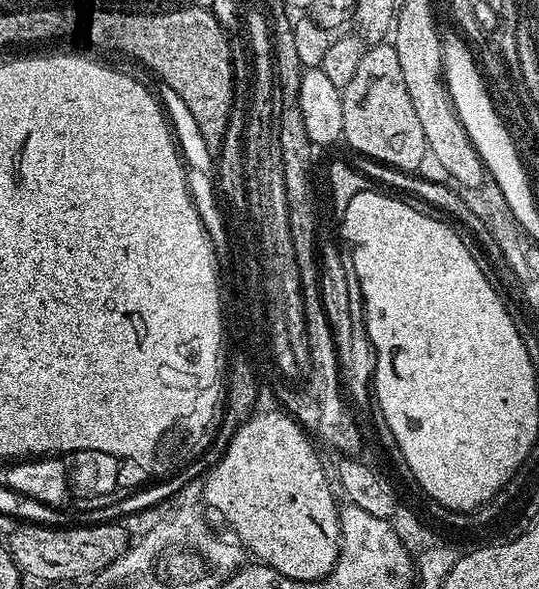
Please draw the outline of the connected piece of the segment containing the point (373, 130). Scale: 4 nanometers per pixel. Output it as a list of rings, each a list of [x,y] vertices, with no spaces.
[[[374,43],[363,52],[360,67],[356,67],[356,75],[352,75],[352,83],[341,90],[343,103],[344,141],[351,145],[355,154],[381,162],[393,169],[418,171],[422,160],[427,159],[428,150],[424,130],[420,127],[420,119],[416,119],[416,110],[412,108],[412,99],[408,99],[408,87],[404,87],[404,74],[400,71],[400,59],[396,59],[393,44]]]

